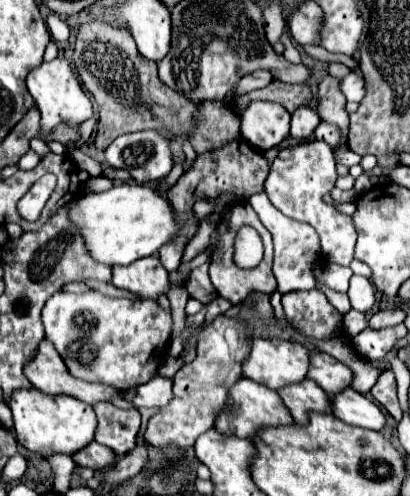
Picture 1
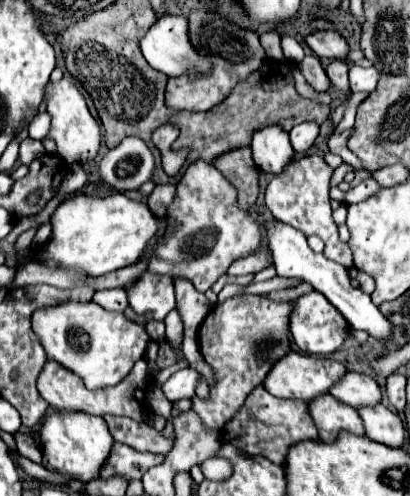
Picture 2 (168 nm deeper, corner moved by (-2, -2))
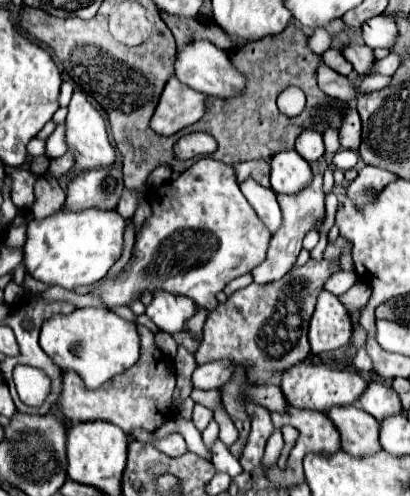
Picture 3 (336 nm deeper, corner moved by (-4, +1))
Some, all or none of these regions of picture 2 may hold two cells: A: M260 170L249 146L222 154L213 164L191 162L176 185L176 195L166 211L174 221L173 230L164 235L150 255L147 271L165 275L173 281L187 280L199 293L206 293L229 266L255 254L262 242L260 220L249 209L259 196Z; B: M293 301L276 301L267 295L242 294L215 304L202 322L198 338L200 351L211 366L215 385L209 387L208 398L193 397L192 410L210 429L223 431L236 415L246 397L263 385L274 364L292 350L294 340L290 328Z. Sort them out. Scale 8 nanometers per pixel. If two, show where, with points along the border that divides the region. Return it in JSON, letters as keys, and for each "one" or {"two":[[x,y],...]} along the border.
{"A":{"two":[[213,164],[235,187],[238,203],[248,211]]},"B":"one"}

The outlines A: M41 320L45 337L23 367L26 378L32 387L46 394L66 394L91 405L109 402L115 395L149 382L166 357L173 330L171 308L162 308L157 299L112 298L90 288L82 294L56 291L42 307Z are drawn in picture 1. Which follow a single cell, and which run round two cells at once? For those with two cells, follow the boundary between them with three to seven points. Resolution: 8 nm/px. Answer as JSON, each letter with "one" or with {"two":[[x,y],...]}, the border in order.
{"A":{"two":[[44,337],[55,347],[67,369],[76,378],[106,384],[118,393]]}}

